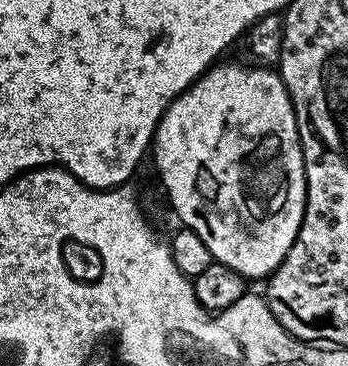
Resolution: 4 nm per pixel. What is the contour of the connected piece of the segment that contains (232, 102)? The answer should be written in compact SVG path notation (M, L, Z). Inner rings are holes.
M225 61L218 62L216 65L210 66L209 70L202 74L201 78L194 79L193 84L190 87L185 88L185 92L176 96L170 102L169 108L161 113L161 118L156 120L155 134L153 136L153 142L151 144L151 159L157 162L157 171L161 174L161 183L165 186L165 191L169 194L169 203L173 206L175 214L181 218L179 221L181 227L190 227L195 233L199 233L199 237L203 241L203 245L207 245L207 249L211 249L214 260L223 265L227 265L231 269L235 269L235 273L239 273L246 279L246 281L253 281L253 279L261 279L261 281L268 280L272 275L274 269L280 265L281 262L287 257L287 253L291 249L291 245L295 241L295 237L299 233L301 228L301 222L303 221L303 213L305 212L305 152L301 149L301 138L299 137L299 129L297 128L297 114L293 108L293 98L289 95L287 85L281 79L280 74L276 70L268 67L259 67L256 65L244 65L240 67L237 63L224 63Z

